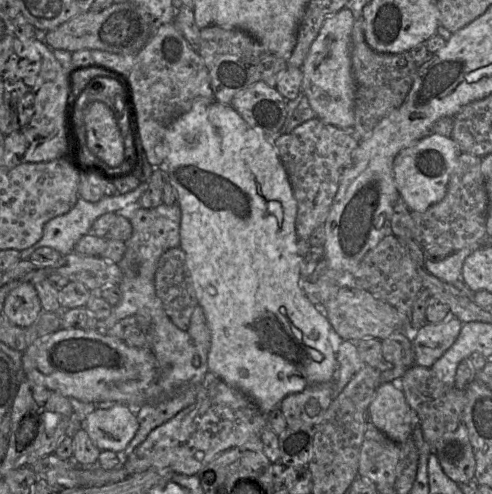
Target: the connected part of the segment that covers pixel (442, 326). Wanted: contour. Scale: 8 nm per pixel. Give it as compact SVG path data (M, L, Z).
M451 315L441 323L426 324L419 330L412 332L414 365L431 368L455 343L462 324L464 323Z

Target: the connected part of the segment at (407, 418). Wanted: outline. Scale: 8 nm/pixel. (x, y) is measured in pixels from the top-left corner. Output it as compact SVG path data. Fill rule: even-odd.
M398 384L379 385L367 416L370 423L397 444L405 442L417 427L417 416Z

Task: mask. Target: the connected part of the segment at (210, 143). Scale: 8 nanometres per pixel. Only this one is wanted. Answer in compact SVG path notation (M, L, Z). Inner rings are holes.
M196 102L193 107L176 119L166 130L166 133L156 147L157 155L163 163L159 166L167 174L177 193L177 203L181 209L180 247L186 254L186 262L194 287L198 305L203 309L211 335L208 352L208 370L225 383L237 387L248 395L266 415L279 407L280 402L290 394L296 394L304 389L334 380L338 362L336 351L341 343L325 316L309 300L301 288L301 261L298 254L296 233L297 201L295 199L288 174L280 160L278 150L272 139L252 128L230 104L213 102Z

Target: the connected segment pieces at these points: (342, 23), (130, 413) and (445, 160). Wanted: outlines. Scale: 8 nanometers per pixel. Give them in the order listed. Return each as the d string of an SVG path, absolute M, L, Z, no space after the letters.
M346 7L328 17L301 67L302 91L316 113L316 118L343 129L354 126L356 82L351 60L351 34L354 22L352 12Z
M115 404L109 408L97 408L86 414L82 428L101 451L118 453L126 449L138 431L139 423L135 408Z
M430 133L397 154L393 163L396 188L410 211L423 213L445 197L459 154L451 137L435 133Z

